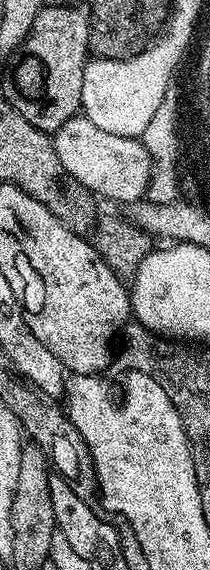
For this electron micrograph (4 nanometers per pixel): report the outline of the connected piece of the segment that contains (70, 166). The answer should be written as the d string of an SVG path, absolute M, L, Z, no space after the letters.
M83 114L69 118L54 133L58 158L66 174L93 193L104 188L104 176L147 176L151 178L152 158L144 149L139 139L118 134L106 134L106 130L98 130L94 122L90 122Z

